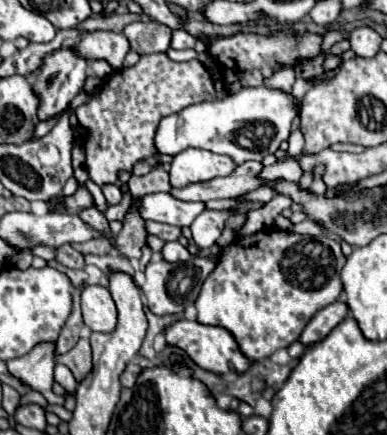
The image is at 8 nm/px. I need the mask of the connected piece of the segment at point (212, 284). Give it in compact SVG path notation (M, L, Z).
M265 228L251 236L239 236L233 244L221 250L217 268L207 276L201 288L201 294L195 302L199 312L197 320L201 324L227 328L247 358L253 362L265 360L275 350L293 344L313 314L341 296L343 264L345 256L341 252L339 240L333 240L333 236L303 236L277 228Z

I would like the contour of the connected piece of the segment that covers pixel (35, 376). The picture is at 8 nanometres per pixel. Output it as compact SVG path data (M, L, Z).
M41 342L29 354L9 360L9 372L41 392L49 404L63 406L65 398L53 394L53 366L55 366L55 342Z

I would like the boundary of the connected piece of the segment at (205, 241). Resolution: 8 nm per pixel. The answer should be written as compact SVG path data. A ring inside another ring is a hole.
M203 210L193 220L193 224L189 228L191 228L191 236L193 236L193 242L197 244L197 248L211 248L217 242L217 238L221 236L221 230L223 230L223 222L229 214L231 212L227 212L227 210L225 212Z

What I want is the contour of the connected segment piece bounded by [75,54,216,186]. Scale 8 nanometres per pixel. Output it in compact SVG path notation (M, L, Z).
M147 54L133 68L117 70L87 104L75 110L79 124L87 130L85 168L89 178L99 186L105 182L115 184L119 170L129 172L137 160L157 154L153 136L161 118L215 97L211 74L199 60L173 62L167 54Z

